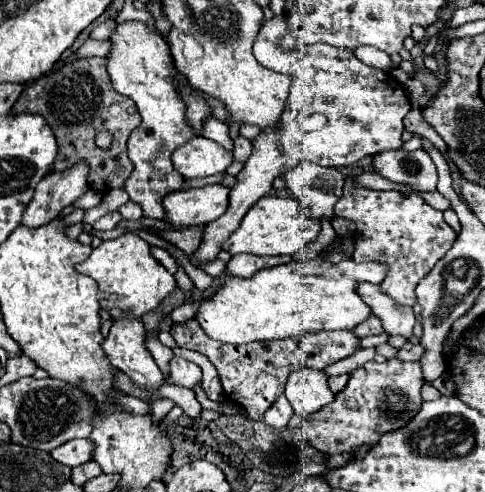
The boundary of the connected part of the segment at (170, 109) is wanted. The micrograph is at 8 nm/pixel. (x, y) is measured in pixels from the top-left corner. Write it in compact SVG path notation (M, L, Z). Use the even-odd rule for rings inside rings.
M139 20L117 24L109 36L109 42L111 52L107 54L107 74L111 78L111 86L115 92L129 96L137 104L143 118L141 126L135 128L127 140L129 158L135 164L135 170L127 178L125 190L129 198L143 208L147 218L161 220L163 196L179 190L185 182L185 178L171 166L171 152L195 136L185 122L185 104L171 80L171 76L177 72L175 64L171 64L173 56L169 56L169 44L163 40L163 36Z

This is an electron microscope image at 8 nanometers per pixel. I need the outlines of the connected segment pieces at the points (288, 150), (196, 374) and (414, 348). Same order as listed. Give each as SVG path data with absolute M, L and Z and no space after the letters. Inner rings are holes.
M271 18L257 34L253 44L255 60L273 70L291 76L291 90L285 104L285 112L279 116L275 130L263 128L257 138L251 140L253 152L237 174L235 186L231 186L231 204L219 220L205 226L203 240L191 262L211 262L221 252L221 242L239 226L247 210L263 198L277 176L295 168L301 162L313 162L319 166L349 166L365 156L401 148L403 118L411 110L405 86L383 70L365 66L353 54L353 50L313 44L301 50L281 50L279 38L287 32L285 18Z
M173 356L169 366L171 366L171 384L193 388L201 380L201 368L185 358Z
M407 342L401 350L399 350L399 354L397 354L397 358L399 360L419 360L419 356L423 356L423 348L421 348L421 344L411 344L411 342Z

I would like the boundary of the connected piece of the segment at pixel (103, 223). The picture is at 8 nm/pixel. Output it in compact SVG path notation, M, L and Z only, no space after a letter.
M111 212L111 214L101 216L101 218L93 224L93 228L95 228L95 230L111 230L111 228L115 228L115 226L119 224L119 220L121 220L121 216L119 216L117 212Z

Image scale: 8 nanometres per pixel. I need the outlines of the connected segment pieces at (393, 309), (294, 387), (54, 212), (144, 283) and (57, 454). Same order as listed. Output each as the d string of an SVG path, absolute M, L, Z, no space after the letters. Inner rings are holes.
M359 284L359 296L363 296L363 302L371 308L371 312L381 318L385 332L391 336L411 336L415 326L415 314L411 306L395 304L395 300L391 300L391 296L387 296L379 284Z
M303 368L289 374L285 398L291 402L295 414L307 418L327 406L335 396L327 386L327 376L319 370Z
M79 162L67 172L47 174L35 188L31 204L23 212L21 224L27 228L39 228L59 216L59 212L81 198L87 190L87 164Z
M123 234L115 240L103 240L97 248L93 248L85 262L75 264L75 270L91 276L99 284L99 290L105 294L101 300L103 310L119 308L131 310L135 316L143 316L155 310L159 302L175 288L175 278L149 254L149 248L151 246L137 234Z
M69 440L67 444L51 450L49 456L55 458L55 462L73 468L91 460L91 448L91 440Z

